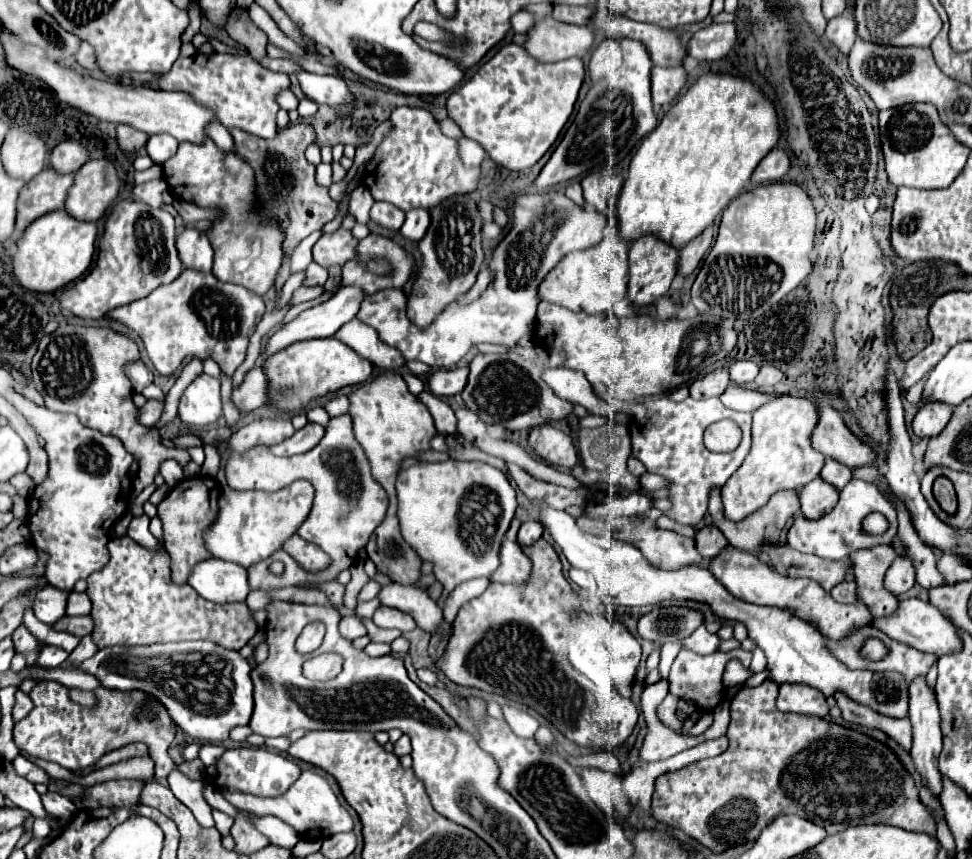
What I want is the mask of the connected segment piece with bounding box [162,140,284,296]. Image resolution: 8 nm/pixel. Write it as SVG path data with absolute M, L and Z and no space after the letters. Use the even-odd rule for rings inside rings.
M206 140L204 144L190 144L190 142L182 142L178 146L178 152L162 164L164 168L164 178L168 182L168 190L172 192L174 198L182 198L188 202L194 202L198 206L218 206L224 210L224 220L214 222L214 228L208 232L210 244L214 248L214 268L212 274L216 278L220 278L220 282L232 282L232 284L240 284L256 294L266 294L276 278L276 272L282 264L282 240L284 234L278 228L278 224L274 220L270 222L260 222L256 218L254 212L254 178L252 178L252 168L248 164L244 164L236 154L226 154L222 150L216 148L216 144L212 140Z

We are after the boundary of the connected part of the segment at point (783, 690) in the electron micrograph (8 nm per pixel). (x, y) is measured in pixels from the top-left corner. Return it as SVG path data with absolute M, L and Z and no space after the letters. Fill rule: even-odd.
M792 684L780 686L776 706L782 712L812 714L812 716L820 716L820 718L824 718L830 710L824 700L824 694L820 694L820 690L816 690L814 686L792 686Z

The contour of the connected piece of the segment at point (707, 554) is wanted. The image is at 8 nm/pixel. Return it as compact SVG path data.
M708 524L696 532L696 548L704 560L714 558L726 546L728 546L728 540L720 532L720 528L714 524Z

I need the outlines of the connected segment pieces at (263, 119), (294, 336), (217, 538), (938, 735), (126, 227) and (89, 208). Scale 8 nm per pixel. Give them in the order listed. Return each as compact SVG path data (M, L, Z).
M196 54L190 58L178 58L170 72L156 76L156 84L162 90L184 90L194 94L200 102L212 106L220 124L228 130L240 128L260 138L276 136L276 94L284 88L290 88L288 74L272 72L262 68L254 58L228 56L228 54Z
M344 286L340 288L330 300L310 308L310 310L304 310L296 320L292 320L290 324L282 326L280 330L276 330L272 334L272 338L268 340L268 346L266 346L266 354L274 354L286 346L290 346L292 342L300 342L300 340L310 340L310 338L326 338L326 336L334 336L338 332L340 326L344 326L346 322L350 322L352 318L356 318L358 310L360 310L360 304L362 300L366 300L366 294L364 290L360 290L358 286Z
M296 480L280 492L236 492L224 488L220 494L220 510L212 526L204 532L206 550L220 560L234 562L238 566L250 568L256 562L268 558L272 552L280 550L284 540L290 538L310 512L314 498L314 488L306 480Z
M916 678L910 684L908 690L908 718L912 722L912 756L914 756L914 764L916 770L920 772L920 778L924 778L928 782L928 786L932 788L932 792L938 796L940 794L940 770L938 770L938 756L942 752L942 732L940 732L940 712L938 712L938 704L934 700L932 690L926 686L926 678Z
M120 200L106 220L96 266L88 276L64 288L60 308L70 310L84 320L98 320L110 310L140 300L158 286L176 280L182 270L184 266L176 250L174 216L144 202Z
M88 160L76 172L74 186L68 190L66 212L78 220L96 222L114 206L120 186L122 182L112 162Z

